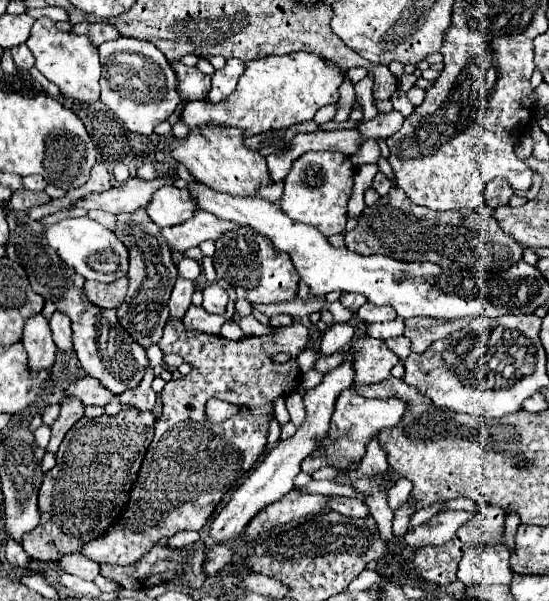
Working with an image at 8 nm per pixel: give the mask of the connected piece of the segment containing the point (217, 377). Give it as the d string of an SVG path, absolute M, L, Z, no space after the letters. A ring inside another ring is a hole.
M168 322L164 328L164 336L158 342L162 350L176 350L194 370L178 382L168 382L162 390L162 416L156 422L156 434L150 442L150 448L142 460L142 468L138 470L136 482L128 494L128 502L114 526L110 526L102 536L86 542L78 548L78 554L98 562L98 564L134 564L140 560L152 546L158 544L160 538L174 536L180 530L200 530L208 524L216 504L222 496L240 484L240 480L258 464L260 456L266 450L268 436L268 418L272 416L272 402L276 396L284 396L296 388L296 380L300 384L300 370L296 364L296 356L308 346L308 328L300 322L292 322L286 328L278 328L274 336L248 336L244 340L232 342L222 336L188 332L182 322ZM278 352L286 352L292 358L284 364L272 362L272 356ZM208 398L220 398L230 404L244 404L246 410L238 412L222 426L214 426L204 418L204 404Z

